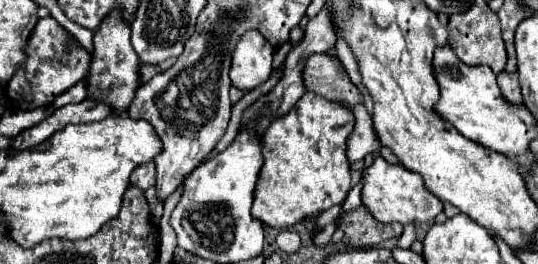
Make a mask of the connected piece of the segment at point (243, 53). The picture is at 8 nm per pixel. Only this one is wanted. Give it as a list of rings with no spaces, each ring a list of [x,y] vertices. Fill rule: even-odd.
[[[248,31],[232,53],[232,85],[240,91],[252,91],[262,85],[272,73],[272,55],[272,45],[258,31]]]

